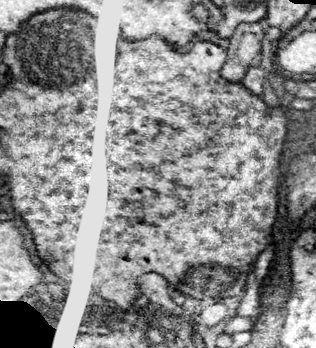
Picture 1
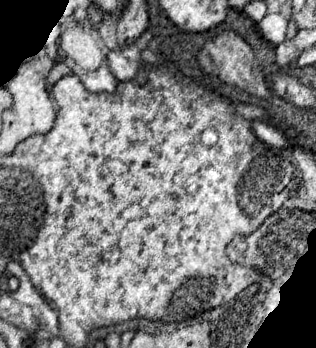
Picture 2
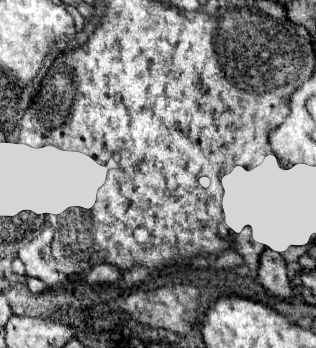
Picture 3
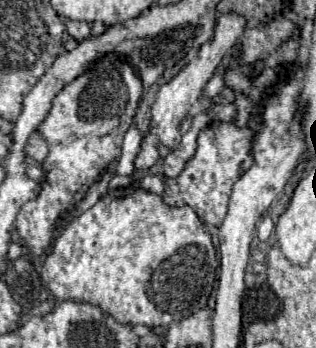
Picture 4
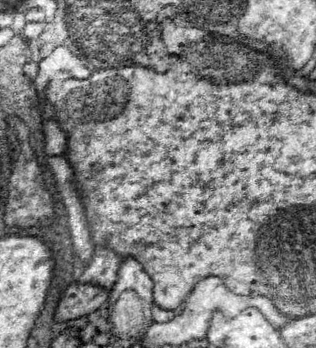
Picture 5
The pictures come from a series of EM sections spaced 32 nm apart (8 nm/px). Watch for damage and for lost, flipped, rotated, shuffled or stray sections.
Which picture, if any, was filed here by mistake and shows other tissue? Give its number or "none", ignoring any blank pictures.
4

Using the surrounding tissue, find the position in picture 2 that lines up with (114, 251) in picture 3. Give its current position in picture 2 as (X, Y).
(240, 141)

